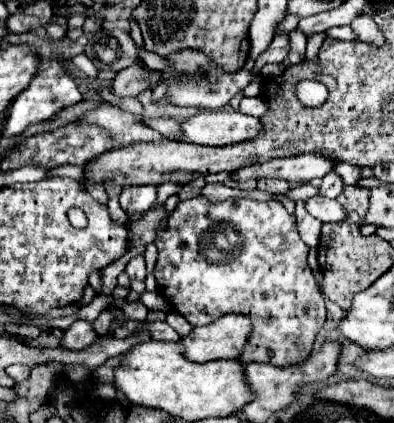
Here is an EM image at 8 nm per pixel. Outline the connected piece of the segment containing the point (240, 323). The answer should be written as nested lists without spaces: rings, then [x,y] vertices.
[[[227,314],[207,326],[193,328],[181,338],[185,346],[185,358],[191,362],[211,360],[233,360],[243,350],[251,330],[251,322],[239,314]]]

